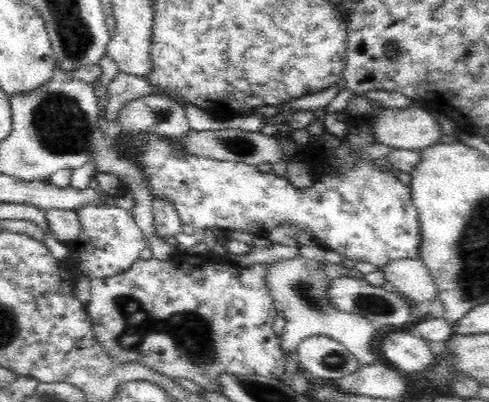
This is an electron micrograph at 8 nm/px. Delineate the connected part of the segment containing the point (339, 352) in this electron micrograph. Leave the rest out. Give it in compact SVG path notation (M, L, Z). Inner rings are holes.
M309 336L295 350L295 359L322 379L337 379L356 372L361 362L337 340L329 336Z

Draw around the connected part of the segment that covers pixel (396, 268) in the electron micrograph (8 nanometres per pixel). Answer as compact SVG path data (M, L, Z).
M419 258L390 261L381 271L384 272L385 280L392 283L396 293L413 305L418 302L430 304L440 294L434 279L429 275L430 271Z

